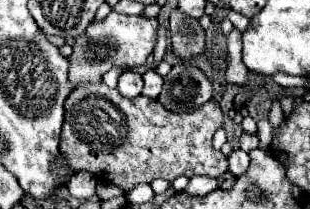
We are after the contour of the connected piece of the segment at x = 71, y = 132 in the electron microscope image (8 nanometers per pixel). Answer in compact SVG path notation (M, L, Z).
M105 82L81 84L65 102L65 124L61 132L61 154L69 158L73 172L87 170L95 178L107 178L123 192L141 182L163 178L173 182L177 176L197 174L219 178L227 172L227 156L211 146L213 132L223 124L223 112L215 100L205 106L177 114L165 110L147 96L125 98Z

